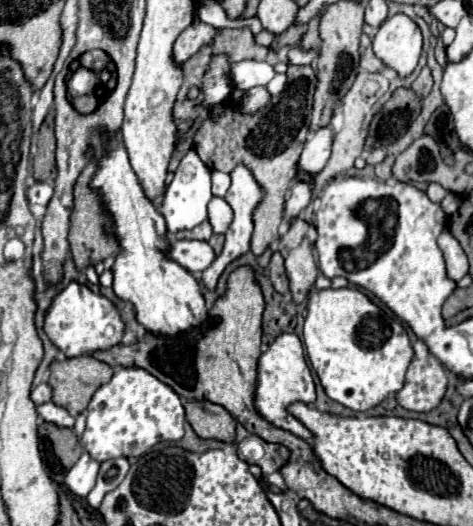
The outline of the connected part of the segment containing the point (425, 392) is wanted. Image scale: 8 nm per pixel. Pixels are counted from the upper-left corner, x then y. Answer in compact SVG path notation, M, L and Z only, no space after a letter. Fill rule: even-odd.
M418 340L414 344L414 358L406 372L406 384L396 392L396 402L406 410L430 412L442 402L448 382L448 372L428 352L426 344Z

